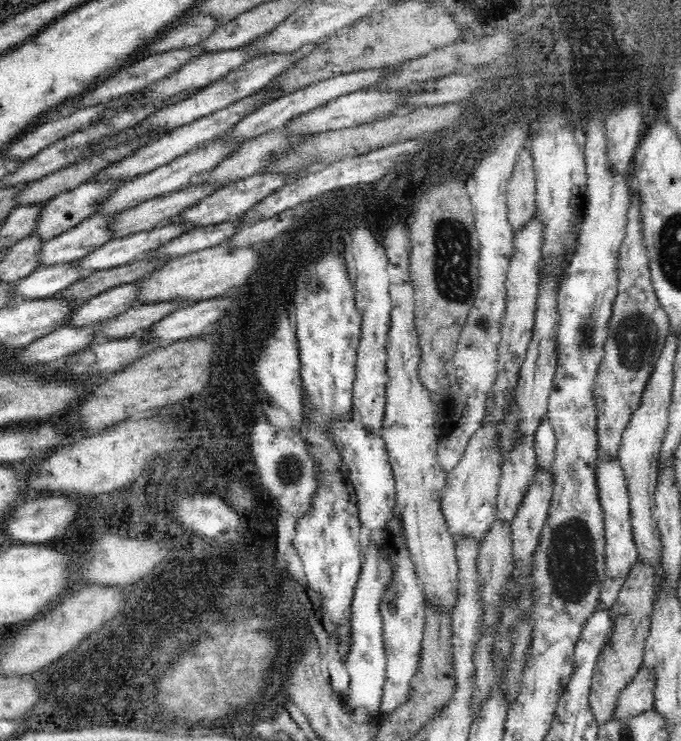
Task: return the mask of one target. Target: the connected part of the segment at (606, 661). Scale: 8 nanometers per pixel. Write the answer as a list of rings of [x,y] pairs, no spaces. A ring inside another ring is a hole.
[[[638,558],[632,565],[628,580],[622,584],[616,602],[610,609],[610,617],[614,621],[614,632],[598,656],[589,698],[591,709],[598,724],[612,720],[612,716],[616,712],[618,695],[642,669],[645,640],[649,635],[650,614],[652,614],[654,607],[654,589],[656,586],[657,570],[655,570],[654,565],[644,563],[642,559]]]

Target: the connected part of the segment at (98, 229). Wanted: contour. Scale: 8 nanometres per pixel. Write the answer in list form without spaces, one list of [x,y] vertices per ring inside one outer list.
[[[98,214],[83,220],[70,230],[44,241],[40,250],[39,266],[52,266],[77,261],[100,249],[113,239],[109,224],[115,214]]]

